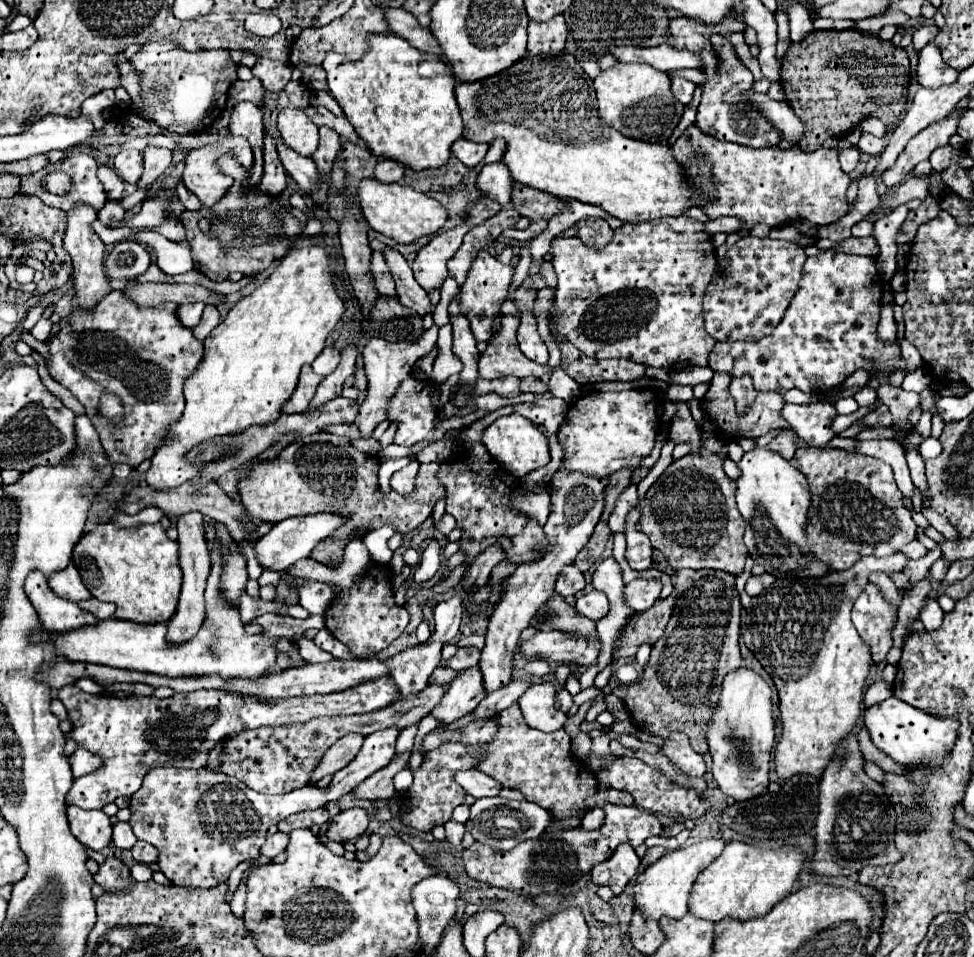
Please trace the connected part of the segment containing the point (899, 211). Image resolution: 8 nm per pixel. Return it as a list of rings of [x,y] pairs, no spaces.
[[[900,205],[896,207],[890,215],[878,219],[874,225],[874,237],[880,245],[880,255],[878,255],[878,269],[880,273],[884,275],[886,281],[892,279],[894,271],[896,271],[896,235],[902,227],[902,223],[906,221],[908,217],[908,207],[906,205]]]

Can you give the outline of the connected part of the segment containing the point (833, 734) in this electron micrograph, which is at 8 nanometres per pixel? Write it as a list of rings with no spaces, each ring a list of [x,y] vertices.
[[[894,553],[890,557],[862,557],[858,563],[854,563],[854,567],[846,571],[828,571],[822,577],[806,579],[776,579],[772,587],[754,597],[752,607],[744,611],[742,639],[746,647],[754,651],[760,665],[770,673],[780,693],[780,719],[784,731],[774,755],[778,777],[788,779],[794,773],[810,773],[820,777],[828,761],[834,757],[836,743],[854,729],[860,715],[862,689],[872,667],[872,655],[868,643],[864,643],[852,625],[850,611],[858,595],[864,591],[870,573],[882,571],[886,575],[894,575],[900,573],[908,561],[908,555],[904,553]]]

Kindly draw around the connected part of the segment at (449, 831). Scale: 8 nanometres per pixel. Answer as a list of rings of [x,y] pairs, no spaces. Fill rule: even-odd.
[[[450,820],[444,824],[444,828],[447,841],[454,846],[460,845],[466,832],[464,824]]]

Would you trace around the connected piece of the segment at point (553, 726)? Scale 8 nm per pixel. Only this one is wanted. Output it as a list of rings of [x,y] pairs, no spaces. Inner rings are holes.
[[[536,683],[518,699],[522,715],[530,727],[550,733],[564,725],[566,715],[554,707],[554,693],[556,689],[552,683]]]

